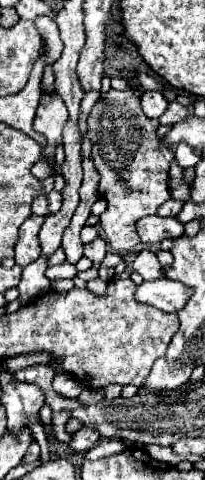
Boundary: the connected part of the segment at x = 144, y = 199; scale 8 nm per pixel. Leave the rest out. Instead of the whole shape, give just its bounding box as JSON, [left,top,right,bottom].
[87,86,175,252]

